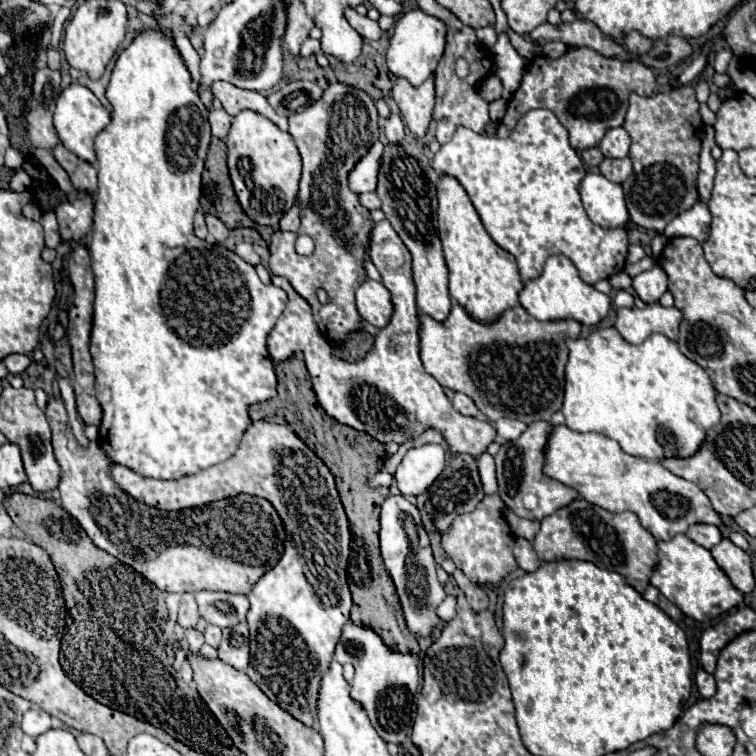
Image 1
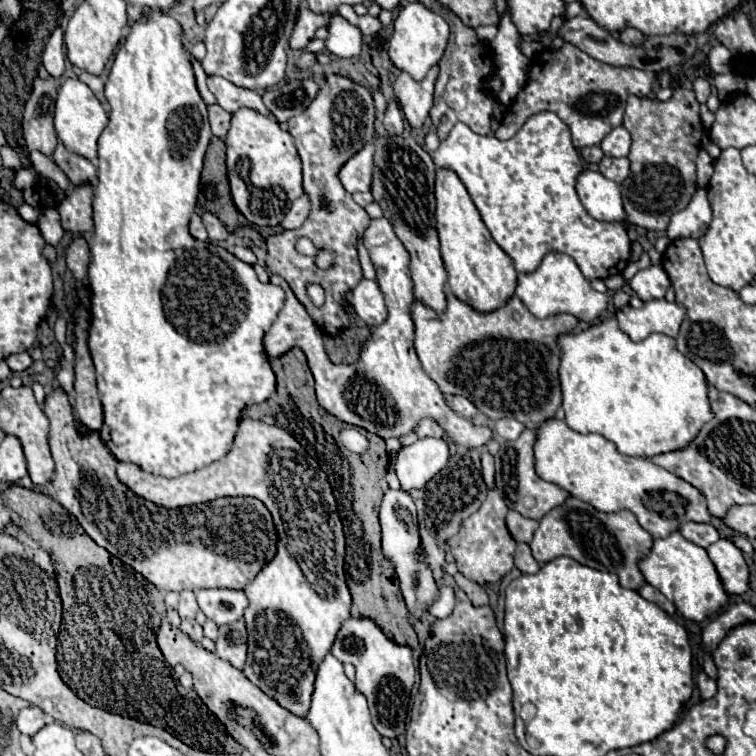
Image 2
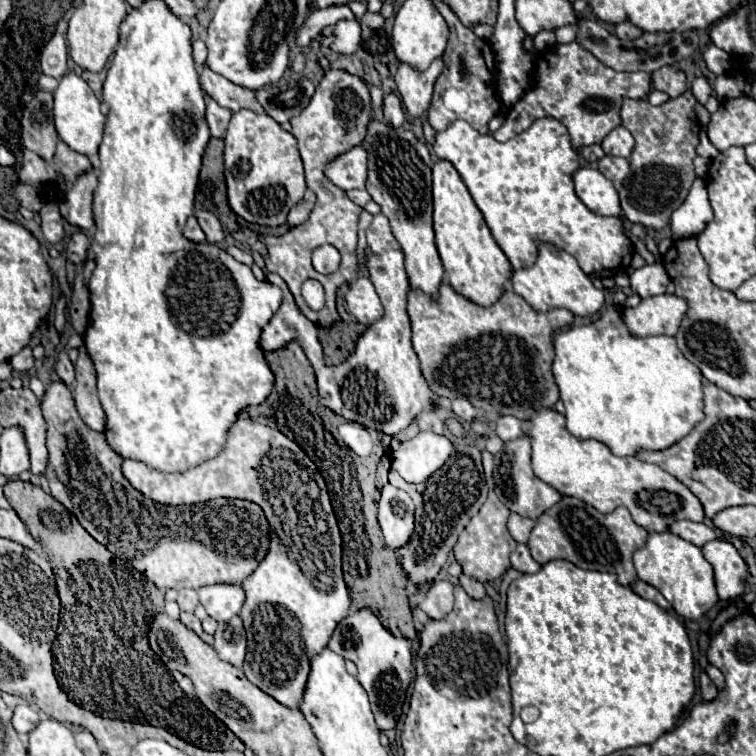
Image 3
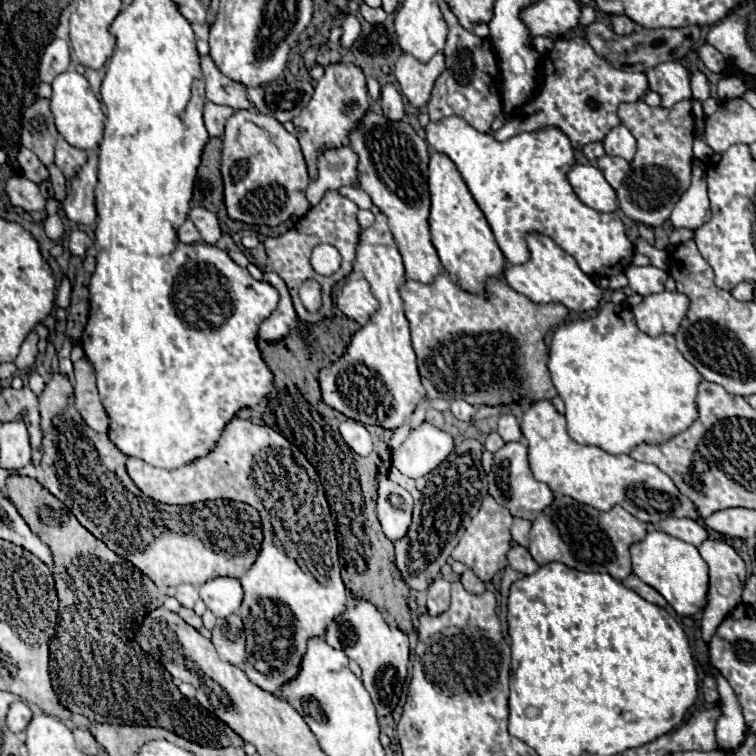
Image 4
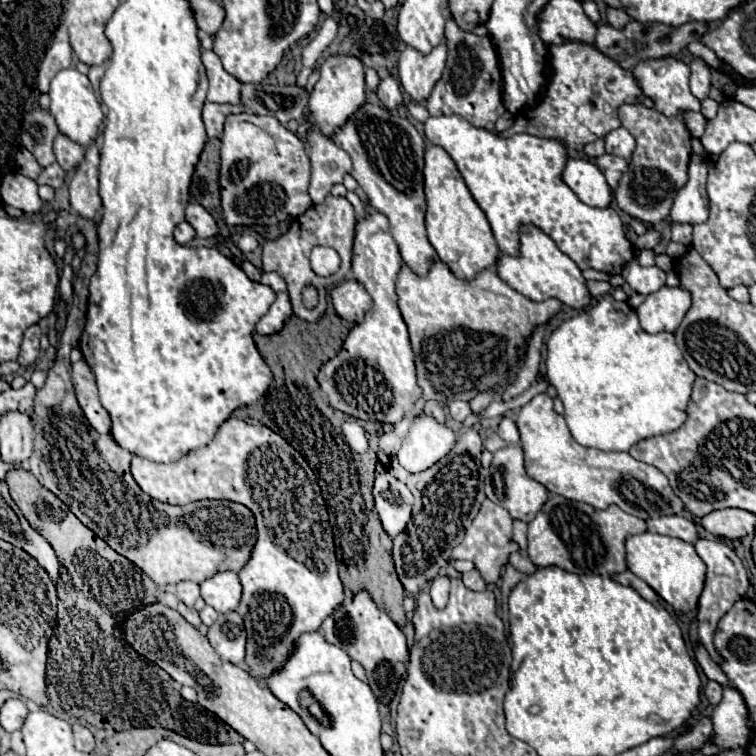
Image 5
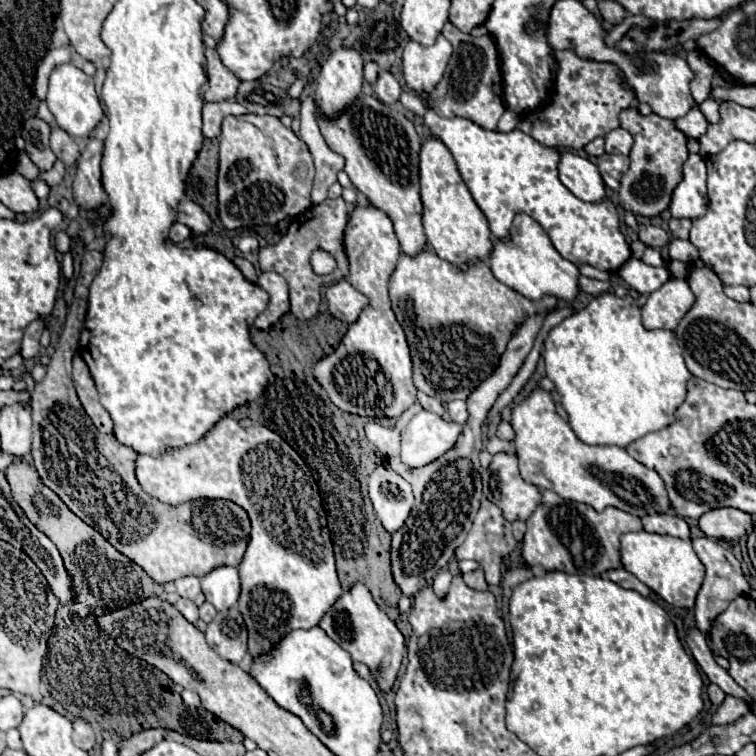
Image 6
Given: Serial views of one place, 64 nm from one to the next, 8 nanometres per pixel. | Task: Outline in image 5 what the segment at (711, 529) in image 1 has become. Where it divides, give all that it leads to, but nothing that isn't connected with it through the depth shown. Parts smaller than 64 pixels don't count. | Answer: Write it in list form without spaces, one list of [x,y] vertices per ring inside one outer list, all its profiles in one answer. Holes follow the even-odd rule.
[[[660,516],[660,518],[652,518],[652,528],[656,524],[656,530],[650,530],[650,532],[656,532],[656,534],[666,534],[666,536],[674,536],[674,538],[680,538],[684,542],[690,542],[694,544],[698,540],[698,532],[696,532],[696,524],[684,516]]]

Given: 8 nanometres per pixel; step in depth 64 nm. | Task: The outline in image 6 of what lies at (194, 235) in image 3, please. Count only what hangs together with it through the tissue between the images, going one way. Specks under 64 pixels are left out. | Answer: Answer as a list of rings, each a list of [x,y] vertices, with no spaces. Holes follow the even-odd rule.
[[[174,222],[170,228],[170,234],[168,234],[168,238],[172,242],[184,242],[184,240],[188,240],[188,236],[190,236],[190,228],[180,222]]]

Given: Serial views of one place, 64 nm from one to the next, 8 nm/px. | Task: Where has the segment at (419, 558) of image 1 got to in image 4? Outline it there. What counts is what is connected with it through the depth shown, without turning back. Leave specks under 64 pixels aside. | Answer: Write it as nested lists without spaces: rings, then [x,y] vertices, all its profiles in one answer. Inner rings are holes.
[[[382,478],[378,482],[378,520],[382,524],[384,534],[396,542],[408,530],[412,522],[412,496],[406,488],[392,482],[390,478]]]

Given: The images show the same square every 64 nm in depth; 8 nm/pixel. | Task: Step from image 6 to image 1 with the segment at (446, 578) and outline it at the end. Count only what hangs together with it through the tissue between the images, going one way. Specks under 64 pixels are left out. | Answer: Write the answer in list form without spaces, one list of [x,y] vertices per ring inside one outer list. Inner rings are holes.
[[[448,594],[444,602],[436,608],[436,614],[440,616],[440,620],[452,620],[456,616],[456,598]]]

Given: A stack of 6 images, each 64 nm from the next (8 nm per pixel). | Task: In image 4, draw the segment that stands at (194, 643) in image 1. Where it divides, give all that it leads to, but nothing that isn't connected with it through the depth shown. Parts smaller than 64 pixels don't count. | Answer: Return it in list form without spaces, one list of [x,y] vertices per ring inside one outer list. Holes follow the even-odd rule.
[[[180,608],[180,612],[178,612],[190,626],[194,626],[196,630],[200,630],[202,628],[202,620],[200,620],[200,616],[194,612],[194,610],[190,610],[190,608]]]

